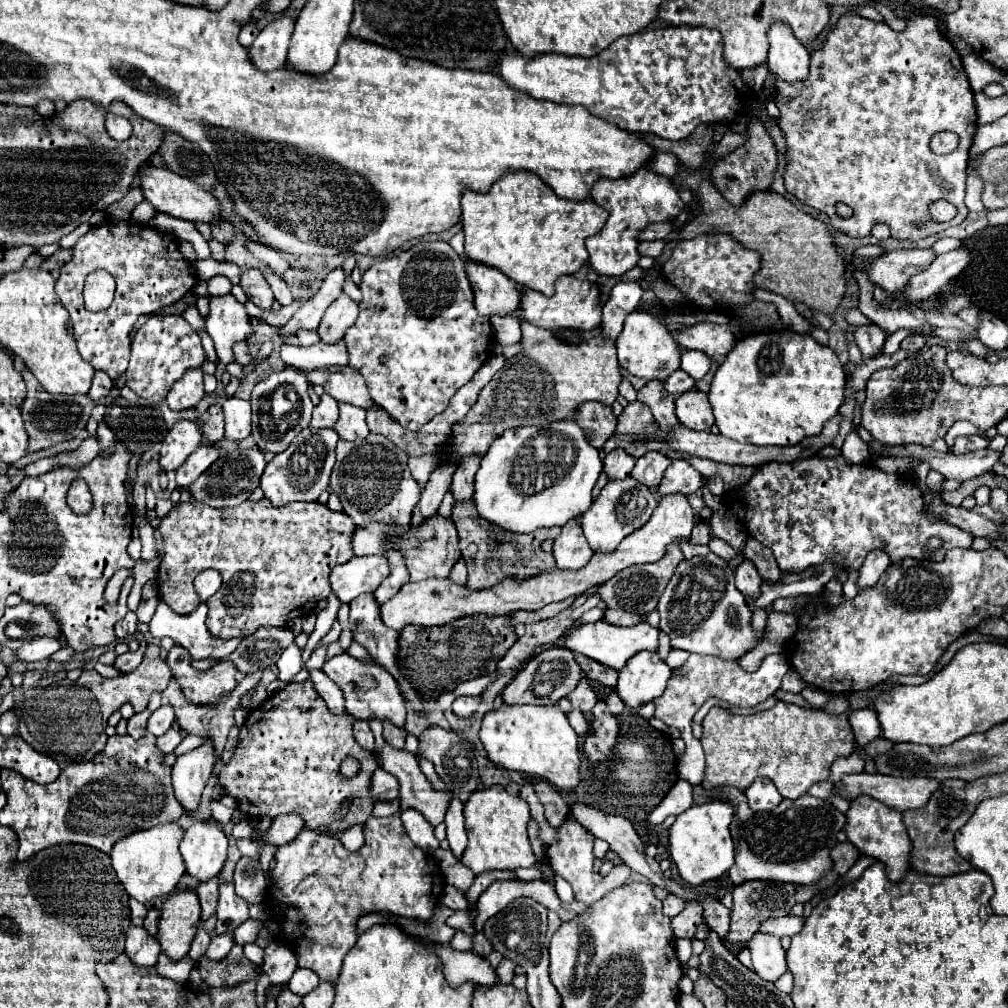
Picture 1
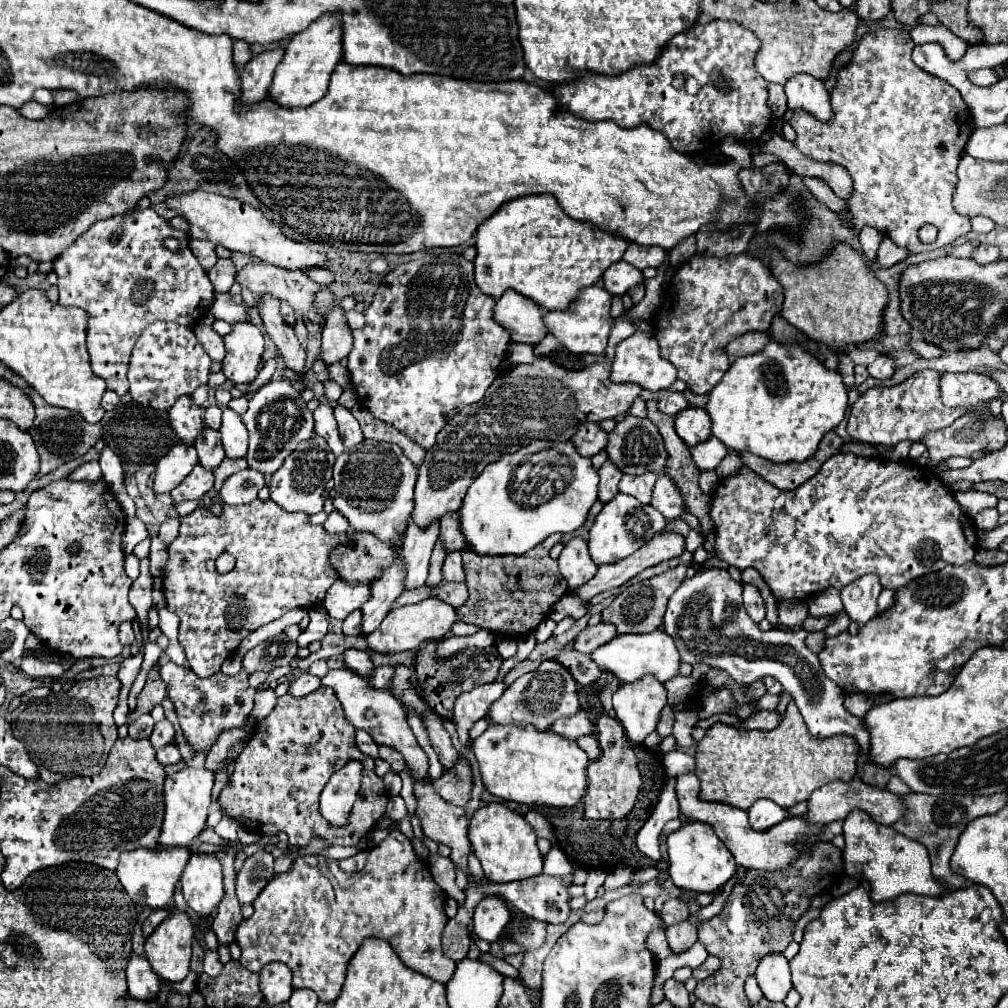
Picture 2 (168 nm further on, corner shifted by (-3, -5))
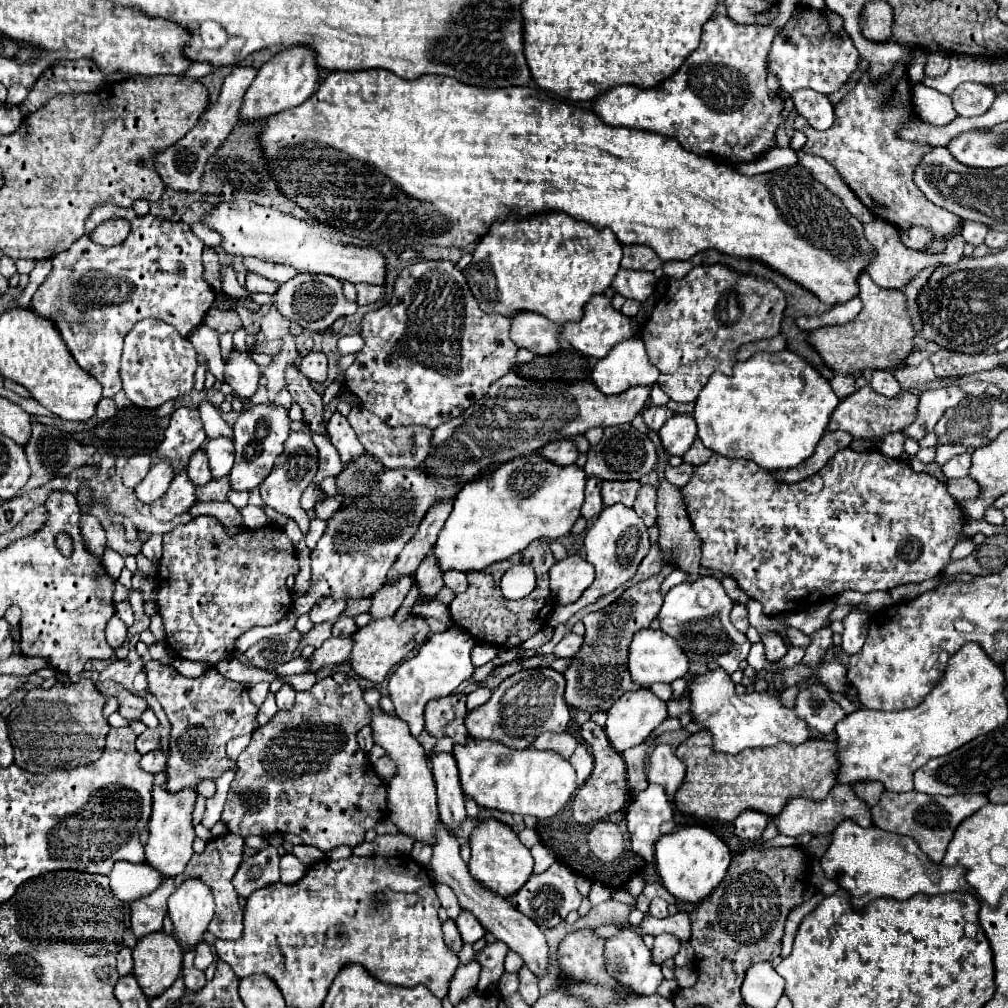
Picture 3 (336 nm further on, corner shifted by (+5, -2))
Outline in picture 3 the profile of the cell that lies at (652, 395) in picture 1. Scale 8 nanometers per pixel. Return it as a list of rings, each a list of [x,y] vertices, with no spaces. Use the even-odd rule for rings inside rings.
[[[648,431],[648,437],[652,439],[652,443],[656,445],[658,451],[658,527],[660,527],[660,547],[666,551],[668,561],[676,563],[680,569],[688,571],[688,581],[692,581],[698,573],[700,573],[700,563],[698,563],[698,533],[694,531],[694,525],[690,523],[690,517],[686,515],[686,503],[682,503],[682,493],[680,487],[676,489],[670,481],[666,481],[664,477],[664,469],[668,467],[668,455],[662,447],[662,441],[658,437],[656,431]]]

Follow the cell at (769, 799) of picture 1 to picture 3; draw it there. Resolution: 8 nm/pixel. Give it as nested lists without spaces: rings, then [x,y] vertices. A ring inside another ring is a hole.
[[[746,809],[736,817],[734,833],[744,843],[752,843],[752,841],[758,841],[762,837],[762,831],[766,829],[766,825],[768,825],[768,817],[764,813],[754,811],[754,809]]]

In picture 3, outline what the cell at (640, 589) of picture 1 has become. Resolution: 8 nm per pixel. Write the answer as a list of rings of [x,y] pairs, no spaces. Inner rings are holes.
[[[662,567],[658,575],[652,575],[646,581],[640,581],[632,587],[628,587],[620,599],[616,599],[612,605],[588,613],[582,621],[586,625],[586,635],[584,635],[584,645],[578,651],[578,655],[572,657],[572,665],[564,673],[566,677],[566,703],[576,707],[576,709],[586,709],[586,711],[608,711],[608,707],[626,691],[636,691],[640,689],[628,673],[626,667],[626,651],[632,641],[632,635],[640,629],[650,627],[652,619],[658,615],[662,607],[662,593],[660,585],[662,581],[674,571],[676,567]]]

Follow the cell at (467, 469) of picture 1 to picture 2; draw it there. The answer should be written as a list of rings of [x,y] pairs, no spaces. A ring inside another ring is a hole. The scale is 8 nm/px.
[[[452,514],[450,518],[442,518],[440,540],[446,552],[454,552],[462,548],[462,532],[458,530],[458,514]]]

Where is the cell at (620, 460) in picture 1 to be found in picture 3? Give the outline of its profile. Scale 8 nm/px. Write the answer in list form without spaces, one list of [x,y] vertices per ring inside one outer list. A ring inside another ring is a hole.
[[[588,479],[586,483],[586,501],[582,505],[582,517],[586,517],[588,521],[598,517],[604,507],[600,487],[602,487],[602,479]]]

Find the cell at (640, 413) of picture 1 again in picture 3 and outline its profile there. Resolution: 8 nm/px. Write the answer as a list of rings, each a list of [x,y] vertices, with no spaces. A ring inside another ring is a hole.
[[[624,423],[620,427],[606,427],[604,437],[600,443],[596,443],[588,453],[588,461],[584,465],[586,477],[600,477],[604,481],[628,481],[628,479],[640,479],[642,475],[650,473],[656,463],[656,449],[648,435],[642,435],[640,431],[634,431],[632,423]]]

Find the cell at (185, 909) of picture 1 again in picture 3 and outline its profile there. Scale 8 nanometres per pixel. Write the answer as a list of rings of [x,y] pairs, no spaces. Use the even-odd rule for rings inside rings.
[[[164,931],[138,939],[132,955],[134,975],[150,999],[162,995],[182,971],[182,947],[178,947],[178,941]]]

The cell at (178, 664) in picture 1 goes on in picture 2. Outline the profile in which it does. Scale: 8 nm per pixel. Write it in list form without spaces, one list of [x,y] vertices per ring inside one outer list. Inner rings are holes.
[[[166,662],[160,666],[160,678],[168,684],[168,698],[174,704],[184,738],[194,754],[208,754],[224,730],[240,728],[252,712],[256,690],[250,688],[246,670],[240,670],[236,676],[218,672],[214,678],[198,678],[188,666]]]

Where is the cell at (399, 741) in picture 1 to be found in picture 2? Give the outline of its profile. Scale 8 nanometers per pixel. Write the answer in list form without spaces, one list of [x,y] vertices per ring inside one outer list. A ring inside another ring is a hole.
[[[380,746],[380,758],[384,758],[390,764],[392,772],[396,774],[402,772],[402,754],[398,754],[396,750],[390,750],[388,746]]]

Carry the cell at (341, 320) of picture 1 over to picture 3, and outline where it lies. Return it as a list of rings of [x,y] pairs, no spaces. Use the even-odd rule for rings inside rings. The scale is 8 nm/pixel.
[[[320,351],[306,353],[302,357],[300,371],[312,381],[324,381],[326,379],[326,355]]]

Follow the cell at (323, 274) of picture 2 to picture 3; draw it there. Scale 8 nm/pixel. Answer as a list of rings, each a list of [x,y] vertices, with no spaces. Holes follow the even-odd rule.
[[[358,283],[354,285],[356,289],[356,295],[358,295],[358,305],[366,305],[366,303],[374,303],[378,299],[382,299],[384,295],[384,289],[378,287],[378,285],[368,285],[368,283]]]

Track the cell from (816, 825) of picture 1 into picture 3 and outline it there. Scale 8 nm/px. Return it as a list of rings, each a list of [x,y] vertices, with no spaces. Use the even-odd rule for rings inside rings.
[[[656,745],[650,755],[648,783],[658,783],[666,789],[668,799],[672,801],[676,791],[684,781],[684,763],[674,755],[670,745]]]

